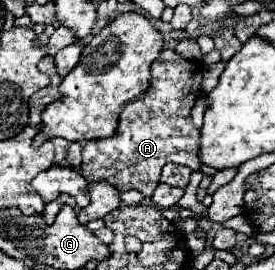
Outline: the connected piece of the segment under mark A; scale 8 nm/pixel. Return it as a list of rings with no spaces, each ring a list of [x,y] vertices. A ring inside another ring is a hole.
[[[162,50],[158,60],[150,66],[150,72],[150,88],[122,110],[116,134],[112,138],[84,142],[80,172],[88,182],[104,180],[120,192],[134,188],[144,196],[150,196],[158,186],[160,170],[166,164],[184,164],[192,170],[200,170],[200,132],[192,124],[190,110],[200,96],[204,66],[200,62],[184,60],[176,50]]]

